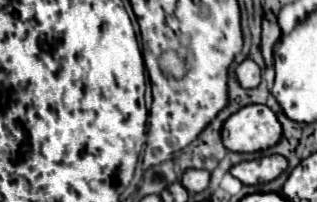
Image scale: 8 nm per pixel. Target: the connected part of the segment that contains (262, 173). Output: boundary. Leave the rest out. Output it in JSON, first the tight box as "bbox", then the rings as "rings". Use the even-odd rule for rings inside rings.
{"bbox":[230,156,286,186],"rings":[[[264,156],[260,160],[236,164],[230,170],[230,174],[246,186],[254,186],[254,184],[268,184],[268,182],[276,180],[284,170],[286,170],[284,156]]]}

